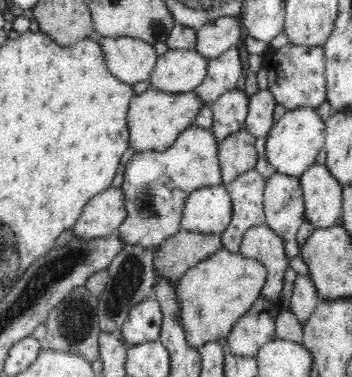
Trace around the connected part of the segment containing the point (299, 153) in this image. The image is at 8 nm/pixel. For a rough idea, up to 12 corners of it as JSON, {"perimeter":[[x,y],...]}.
{"perimeter":[[316,108],[287,110],[271,127],[263,158],[299,177],[325,144]]}

